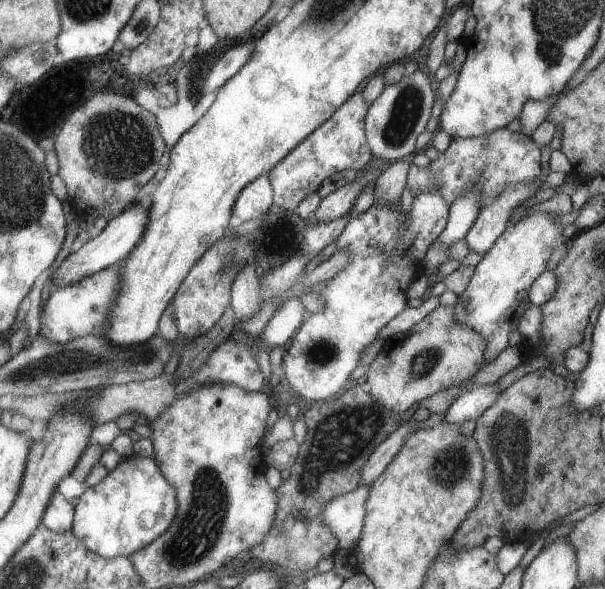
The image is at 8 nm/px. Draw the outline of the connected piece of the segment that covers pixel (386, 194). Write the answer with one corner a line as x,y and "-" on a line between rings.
405,159
390,161
389,168
375,182
372,195
375,204
400,202
411,165
412,163

